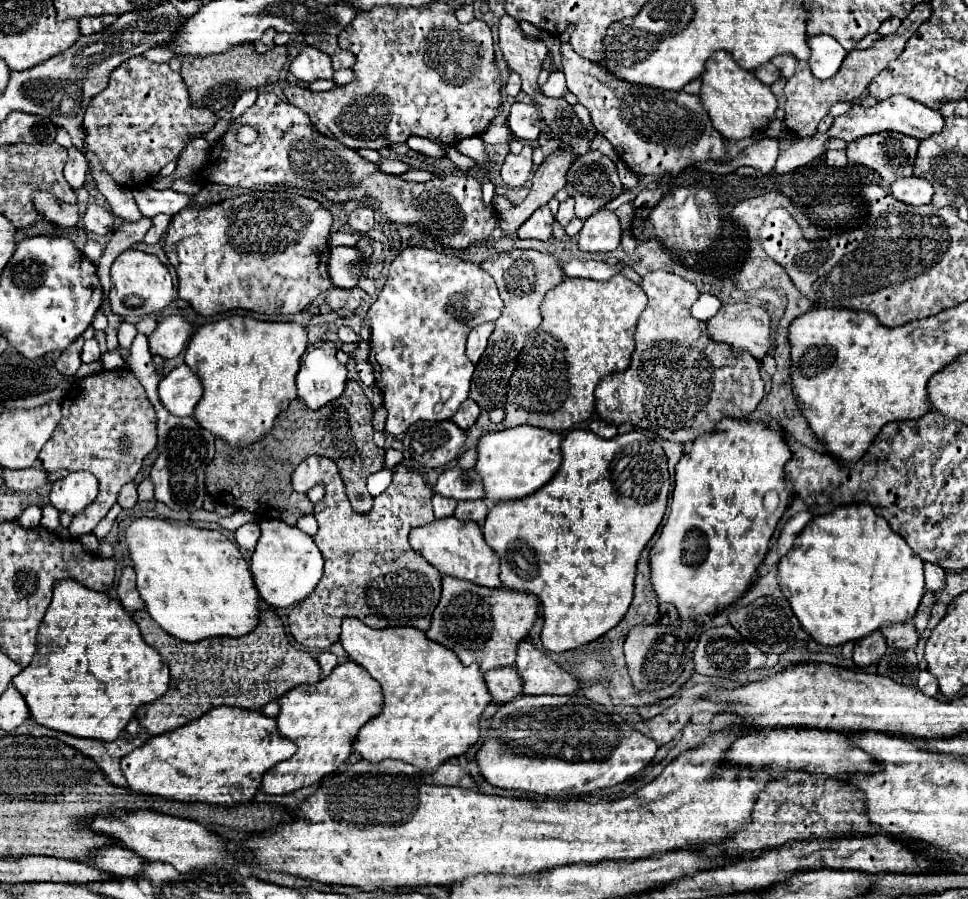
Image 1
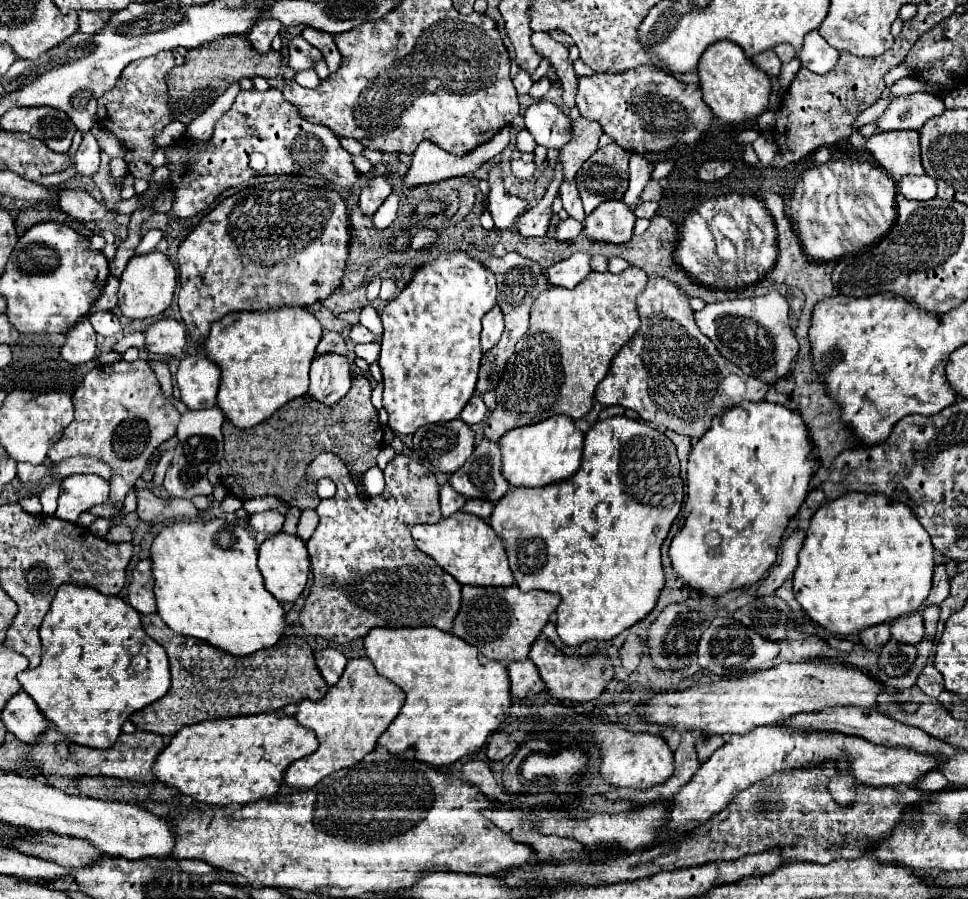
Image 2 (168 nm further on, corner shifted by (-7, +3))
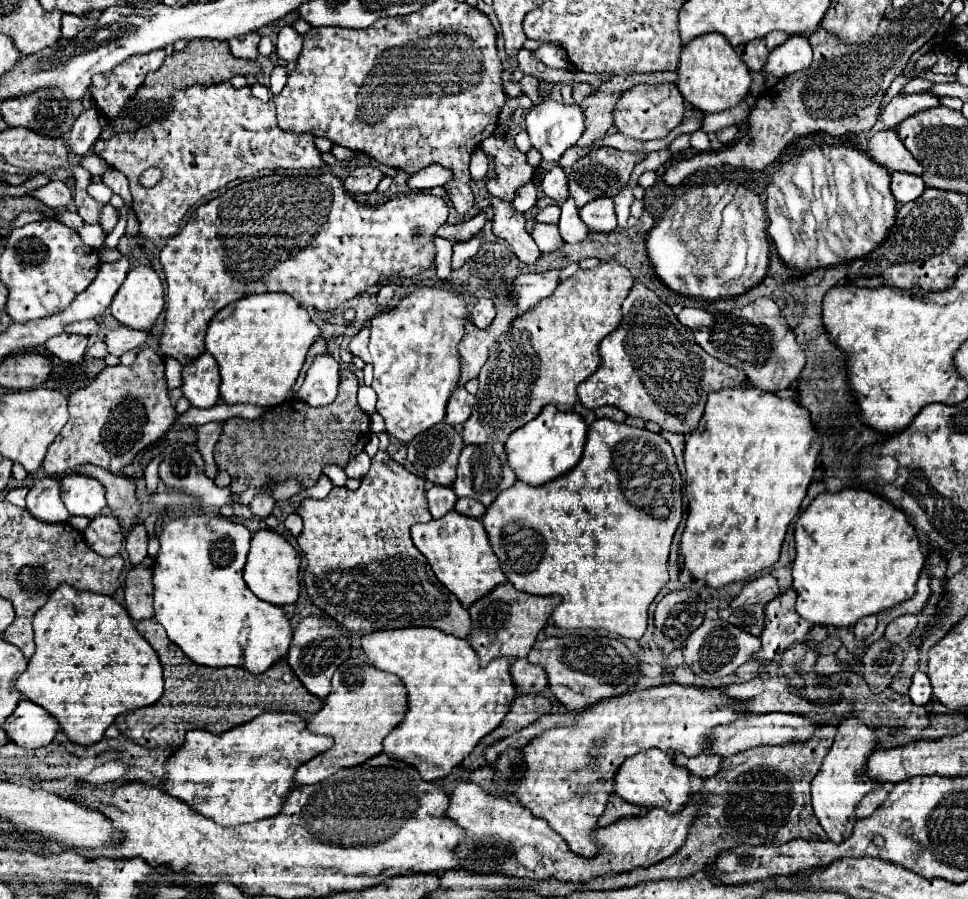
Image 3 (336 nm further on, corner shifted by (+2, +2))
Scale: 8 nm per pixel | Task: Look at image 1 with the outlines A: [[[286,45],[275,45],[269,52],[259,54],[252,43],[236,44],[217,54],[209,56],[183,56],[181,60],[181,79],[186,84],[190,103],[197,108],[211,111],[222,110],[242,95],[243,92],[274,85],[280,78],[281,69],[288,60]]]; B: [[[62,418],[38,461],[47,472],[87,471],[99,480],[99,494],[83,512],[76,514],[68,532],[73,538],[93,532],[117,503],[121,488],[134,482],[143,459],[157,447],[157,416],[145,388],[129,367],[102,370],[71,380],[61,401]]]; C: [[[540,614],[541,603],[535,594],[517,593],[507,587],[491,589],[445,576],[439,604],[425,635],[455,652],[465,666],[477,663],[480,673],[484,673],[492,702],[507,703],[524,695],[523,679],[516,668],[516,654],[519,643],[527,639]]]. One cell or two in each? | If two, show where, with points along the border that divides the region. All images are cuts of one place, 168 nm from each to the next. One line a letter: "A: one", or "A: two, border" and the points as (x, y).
A: one
B: one
C: two, border (515, 665), (489, 669), (484, 673)

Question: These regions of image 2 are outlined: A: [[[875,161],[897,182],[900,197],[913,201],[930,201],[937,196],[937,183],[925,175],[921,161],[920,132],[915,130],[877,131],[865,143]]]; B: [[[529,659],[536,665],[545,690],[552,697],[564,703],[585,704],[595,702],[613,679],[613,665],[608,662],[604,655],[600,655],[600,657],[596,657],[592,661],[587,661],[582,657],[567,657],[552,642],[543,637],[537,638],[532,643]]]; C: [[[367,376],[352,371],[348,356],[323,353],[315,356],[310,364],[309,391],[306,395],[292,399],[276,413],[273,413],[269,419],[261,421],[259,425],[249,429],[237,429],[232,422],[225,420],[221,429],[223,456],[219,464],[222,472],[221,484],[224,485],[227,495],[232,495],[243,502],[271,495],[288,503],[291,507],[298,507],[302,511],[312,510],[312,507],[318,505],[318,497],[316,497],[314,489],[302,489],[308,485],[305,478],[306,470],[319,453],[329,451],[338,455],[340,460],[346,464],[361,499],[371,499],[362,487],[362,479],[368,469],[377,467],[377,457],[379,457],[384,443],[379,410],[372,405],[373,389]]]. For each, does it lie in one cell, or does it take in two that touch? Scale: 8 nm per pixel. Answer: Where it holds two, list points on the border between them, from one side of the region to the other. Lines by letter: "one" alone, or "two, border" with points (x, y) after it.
A: two, border (924, 174), (908, 174), (901, 176), (896, 181)
B: one
C: two, border (354, 373), (347, 393), (333, 404), (324, 404), (306, 394)

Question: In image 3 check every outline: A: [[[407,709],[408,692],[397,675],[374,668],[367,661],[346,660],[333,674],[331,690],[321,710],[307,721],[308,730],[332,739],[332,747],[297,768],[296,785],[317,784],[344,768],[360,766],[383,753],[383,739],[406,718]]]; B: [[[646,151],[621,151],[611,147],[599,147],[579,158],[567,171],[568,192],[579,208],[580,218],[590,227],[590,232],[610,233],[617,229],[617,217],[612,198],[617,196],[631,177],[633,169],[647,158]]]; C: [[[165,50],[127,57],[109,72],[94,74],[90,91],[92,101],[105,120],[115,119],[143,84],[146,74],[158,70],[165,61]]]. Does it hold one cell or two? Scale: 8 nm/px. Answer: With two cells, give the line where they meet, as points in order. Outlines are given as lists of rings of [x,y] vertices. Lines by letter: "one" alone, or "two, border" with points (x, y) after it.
A: one
B: two, border (611, 198), (607, 196), (596, 197), (579, 208)
C: one

